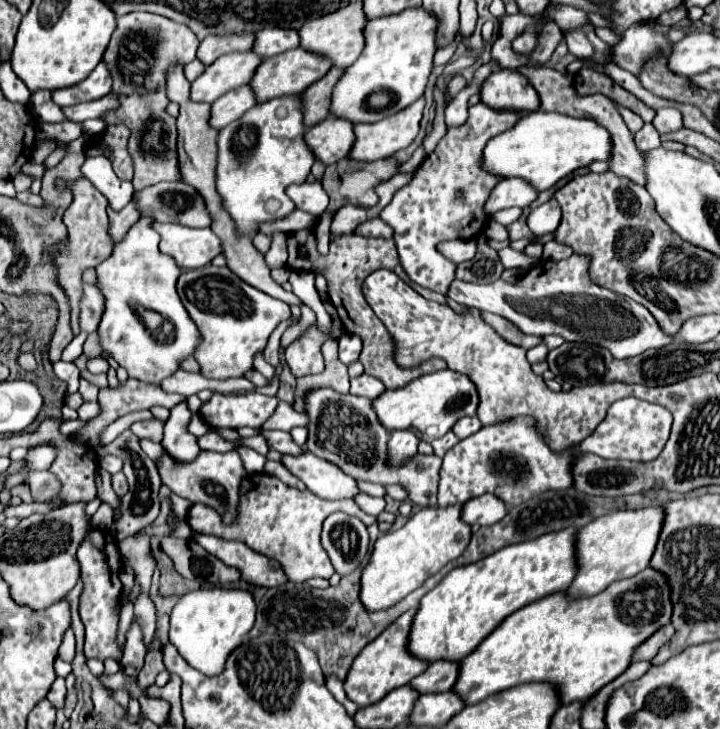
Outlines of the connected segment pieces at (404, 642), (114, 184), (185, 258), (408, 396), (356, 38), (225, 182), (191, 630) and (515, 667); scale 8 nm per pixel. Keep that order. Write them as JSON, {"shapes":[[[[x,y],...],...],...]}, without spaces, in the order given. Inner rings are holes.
{"shapes":[[[[410,609],[404,615],[400,615],[382,635],[378,635],[372,643],[368,643],[368,647],[364,647],[364,651],[360,651],[360,655],[354,659],[352,671],[348,673],[344,689],[346,689],[346,695],[360,707],[378,703],[392,689],[398,689],[398,687],[410,683],[414,677],[424,673],[426,667],[430,665],[428,661],[418,659],[418,657],[410,655],[410,651],[408,651],[408,635],[410,635],[414,615],[416,615],[416,609]]],[[[106,157],[86,159],[86,163],[82,165],[82,171],[84,171],[84,177],[108,199],[114,211],[120,211],[128,203],[128,199],[132,199],[132,193],[134,193],[132,183],[120,181]]],[[[156,223],[160,231],[160,251],[176,261],[182,271],[208,265],[222,253],[222,241],[212,229],[190,229],[176,223]]],[[[450,369],[418,377],[416,381],[408,383],[402,389],[384,391],[382,397],[374,401],[378,419],[388,431],[410,429],[416,431],[418,439],[424,439],[428,443],[434,441],[436,437],[442,437],[446,431],[450,431],[458,419],[466,415],[468,417],[476,415],[476,407],[478,407],[476,385],[466,375],[454,373]]],[[[350,3],[348,7],[342,7],[340,11],[332,15],[322,15],[318,19],[310,19],[300,29],[300,47],[312,53],[320,53],[334,61],[334,67],[350,67],[364,49],[364,25],[366,25],[366,13],[360,3]]],[[[284,95],[252,107],[240,119],[226,125],[218,131],[218,167],[216,167],[216,187],[220,197],[224,199],[224,209],[236,221],[238,233],[254,235],[258,225],[264,221],[274,221],[286,217],[292,209],[292,199],[284,193],[292,183],[304,183],[310,175],[310,167],[316,161],[312,149],[304,141],[304,115],[302,115],[302,95]],[[274,199],[280,203],[276,211],[268,211],[266,203]]],[[[198,589],[190,591],[170,613],[170,643],[178,649],[178,653],[200,673],[214,677],[224,671],[228,655],[240,647],[254,627],[256,603],[248,591],[242,589]]],[[[646,567],[634,577],[620,579],[608,585],[604,591],[600,591],[600,595],[578,599],[568,599],[566,591],[546,595],[544,599],[538,599],[536,603],[530,603],[528,607],[522,607],[520,611],[504,619],[504,623],[500,623],[500,627],[496,627],[496,631],[488,635],[488,639],[484,639],[484,643],[480,643],[480,647],[476,647],[472,655],[460,661],[460,677],[454,691],[462,695],[466,705],[474,705],[494,693],[500,693],[520,683],[550,681],[558,687],[562,703],[588,699],[588,695],[594,695],[600,687],[622,675],[632,663],[634,649],[642,645],[648,637],[652,637],[660,627],[668,625],[670,617],[672,601],[668,579],[652,567]]]]}

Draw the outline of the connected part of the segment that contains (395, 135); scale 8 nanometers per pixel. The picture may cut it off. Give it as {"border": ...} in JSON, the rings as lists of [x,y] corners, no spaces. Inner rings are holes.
{"border":[[[420,97],[416,103],[396,115],[390,115],[388,119],[358,123],[354,127],[356,143],[348,157],[356,161],[378,161],[408,147],[418,135],[424,103],[424,97]]]}

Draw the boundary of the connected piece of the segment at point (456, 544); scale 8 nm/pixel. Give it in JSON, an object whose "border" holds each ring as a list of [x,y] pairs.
{"border":[[[462,505],[426,507],[410,515],[408,523],[398,531],[382,533],[362,573],[360,599],[368,611],[388,609],[408,593],[418,589],[430,575],[440,571],[448,561],[456,559],[470,543],[470,525],[462,521]]]}

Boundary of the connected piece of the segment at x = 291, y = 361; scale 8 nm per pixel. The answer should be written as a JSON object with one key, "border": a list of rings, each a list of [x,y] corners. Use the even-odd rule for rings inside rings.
{"border":[[[339,319],[332,320],[332,331],[328,335],[320,333],[320,329],[314,325],[300,341],[296,341],[294,345],[290,345],[286,349],[284,357],[286,357],[286,365],[290,367],[290,373],[294,377],[322,373],[324,371],[324,359],[320,353],[320,345],[326,339],[339,338],[345,332],[346,330]]]}

